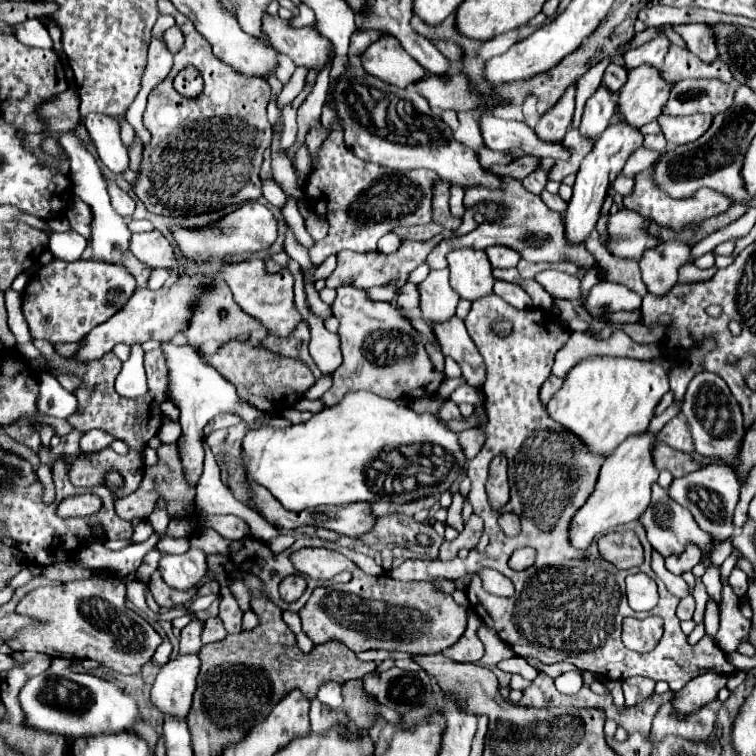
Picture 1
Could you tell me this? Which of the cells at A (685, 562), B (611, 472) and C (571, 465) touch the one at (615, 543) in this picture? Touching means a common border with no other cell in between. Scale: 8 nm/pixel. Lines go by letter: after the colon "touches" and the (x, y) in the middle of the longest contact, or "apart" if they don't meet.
A: apart
B: touches (604, 534)
C: touches (607, 561)

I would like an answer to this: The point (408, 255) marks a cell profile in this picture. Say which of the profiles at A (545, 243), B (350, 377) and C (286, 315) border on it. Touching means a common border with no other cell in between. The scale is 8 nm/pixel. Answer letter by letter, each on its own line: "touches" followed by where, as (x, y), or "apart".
A: touches (432, 249)
B: touches (351, 286)
C: apart

